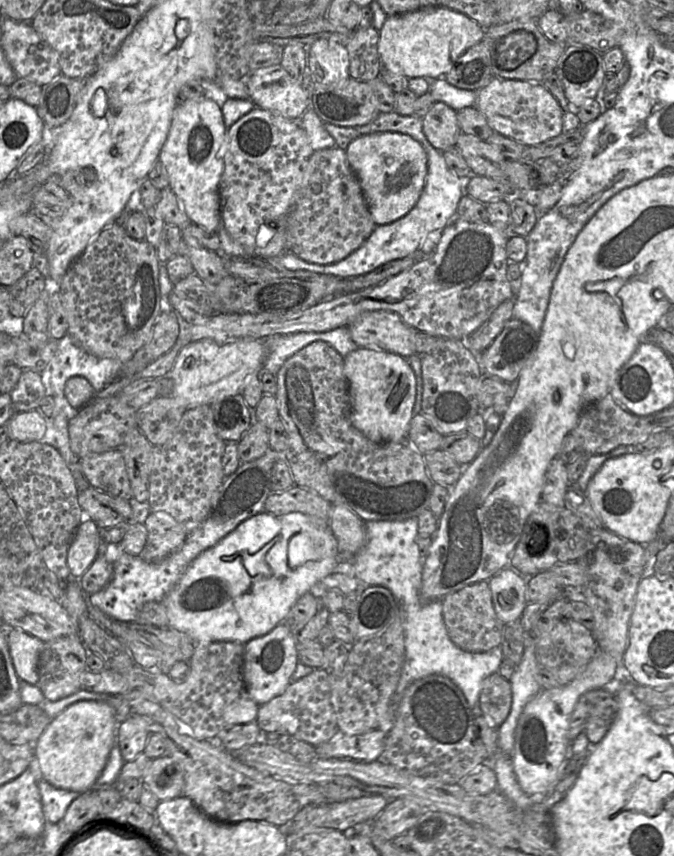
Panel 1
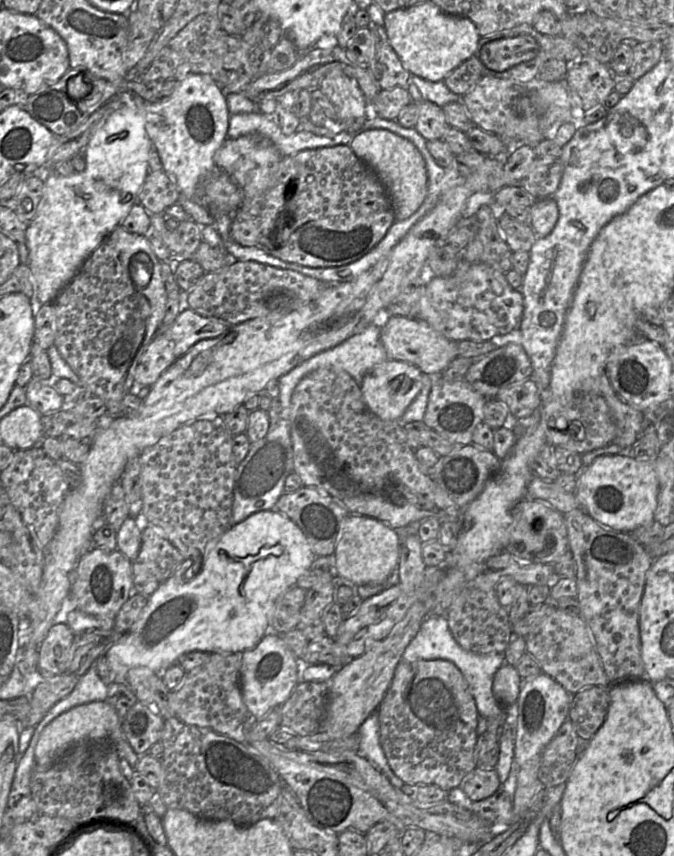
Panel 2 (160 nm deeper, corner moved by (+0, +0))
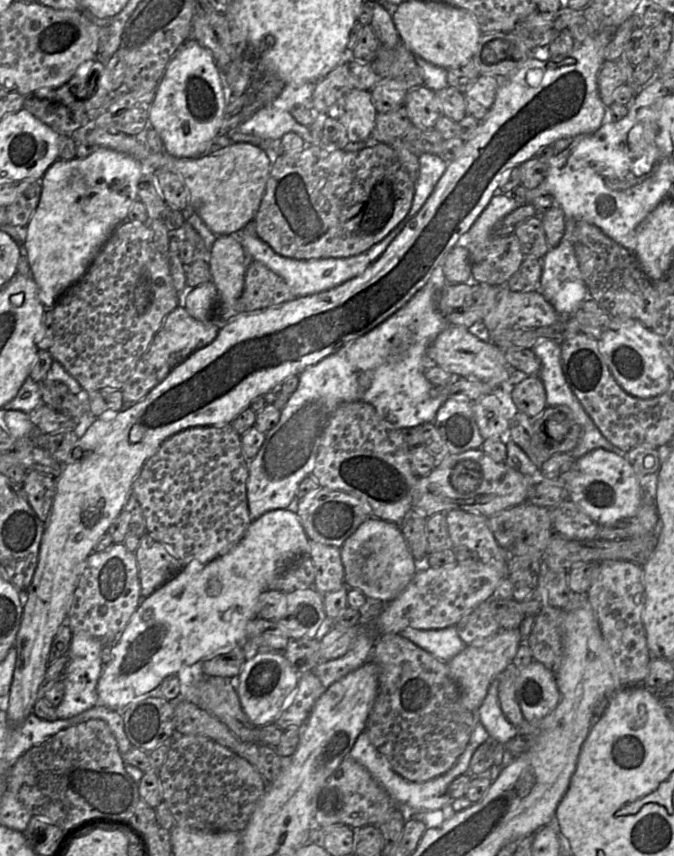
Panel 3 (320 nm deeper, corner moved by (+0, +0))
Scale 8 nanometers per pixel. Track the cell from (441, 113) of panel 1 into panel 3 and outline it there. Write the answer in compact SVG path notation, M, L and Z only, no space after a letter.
M422 85L407 92L404 107L413 125L431 129L442 115L436 93Z

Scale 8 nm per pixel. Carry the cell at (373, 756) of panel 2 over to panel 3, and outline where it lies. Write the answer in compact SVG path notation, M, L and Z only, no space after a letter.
M477 722L465 750L459 756L453 767L440 776L420 783L409 781L396 773L386 757L371 743L366 729L357 737L351 749L350 756L369 771L383 789L400 805L398 810L405 812L408 819L418 812L438 811L452 804L453 800L447 794L448 786L457 777L469 773L469 765L474 752L489 738L490 735L484 725Z

